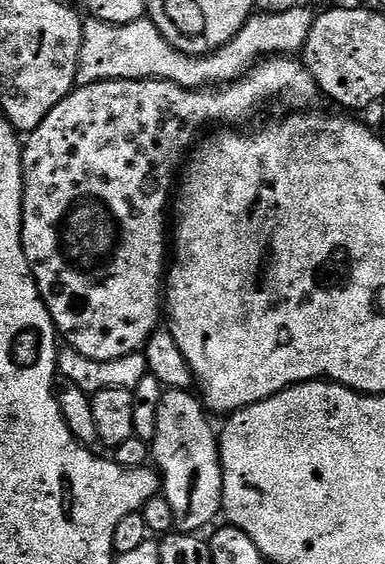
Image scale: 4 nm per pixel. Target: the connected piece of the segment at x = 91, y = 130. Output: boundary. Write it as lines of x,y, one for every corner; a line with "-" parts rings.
272,55
261,59
241,80
234,80
229,84
220,84
208,88
185,88
178,86
167,80
101,80
95,84
83,84
75,87
74,91
58,103
56,110
52,110
52,114
48,114
48,118
44,118
44,122
40,122
40,126
36,126
36,130
29,133
25,137
24,147
22,150
22,245
24,246
24,254
28,258
28,266
30,273
34,276
34,281
38,283
38,289
42,295
42,300
48,306
50,317
54,319
55,329
63,341
69,347
80,350
80,354
84,354
84,358
96,358
97,361
111,361
112,358
124,358
133,352
142,352
146,344
152,338
154,332
159,331
160,324
158,319
164,316
164,273
168,268
168,228
166,232
166,207
171,207
172,193
176,188
176,177
179,175
180,169
184,164
184,157
195,147
196,141
199,139
198,128
202,128
205,124
218,124
214,126
238,126
241,120
246,120
249,116
254,116
261,110
265,104
270,104
273,100
287,100
294,110
310,110
315,107
314,104
320,100
320,93
317,82
312,78
312,74
306,69
305,63
301,59
295,58
293,55

